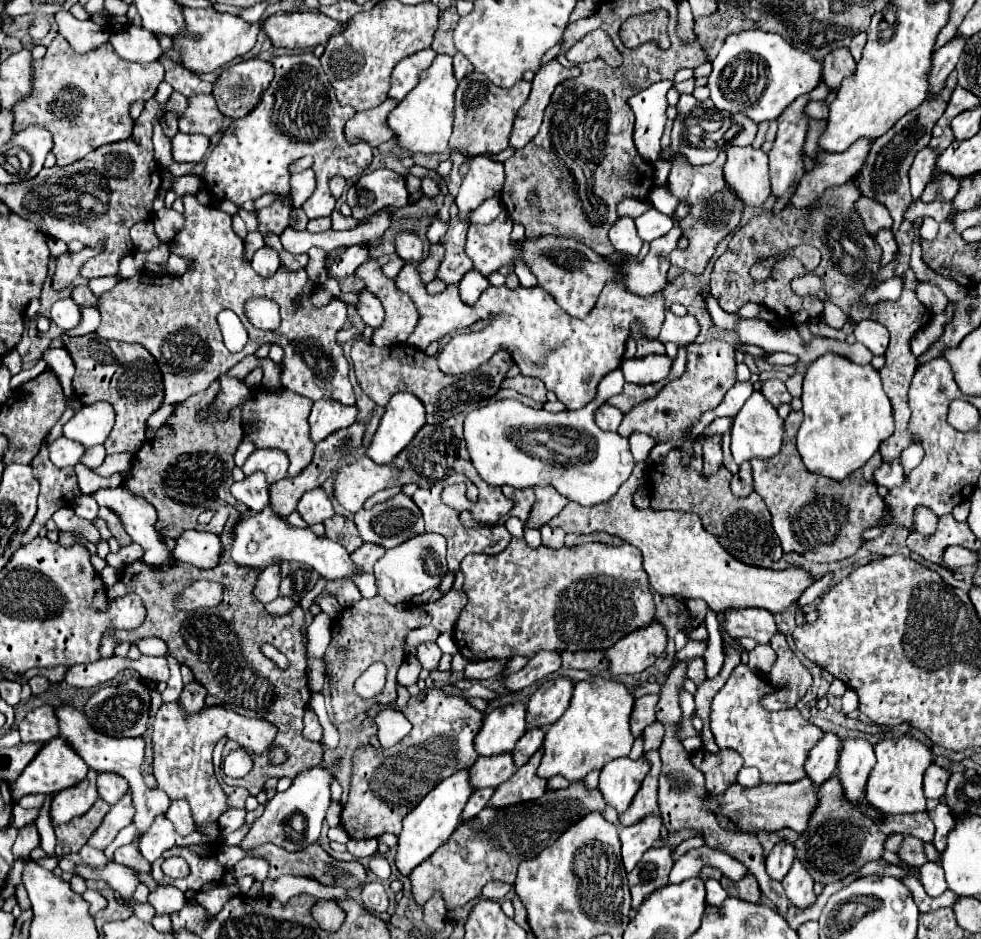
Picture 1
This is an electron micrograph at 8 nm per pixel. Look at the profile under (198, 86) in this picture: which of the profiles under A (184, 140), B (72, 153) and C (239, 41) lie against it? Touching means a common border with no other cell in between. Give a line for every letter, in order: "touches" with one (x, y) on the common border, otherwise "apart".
A: apart
B: touches (163, 68)
C: touches (189, 69)

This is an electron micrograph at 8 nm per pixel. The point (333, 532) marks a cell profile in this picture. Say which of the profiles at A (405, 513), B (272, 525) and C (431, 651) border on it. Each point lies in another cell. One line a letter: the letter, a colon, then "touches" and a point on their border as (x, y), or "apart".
A: touches (358, 531)
B: touches (338, 543)
C: apart

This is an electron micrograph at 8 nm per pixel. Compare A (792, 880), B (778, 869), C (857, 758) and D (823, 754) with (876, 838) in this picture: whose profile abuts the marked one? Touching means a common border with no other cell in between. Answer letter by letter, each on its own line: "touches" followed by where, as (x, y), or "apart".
A: touches (807, 870)
B: touches (794, 852)
C: touches (853, 804)
D: touches (826, 780)

